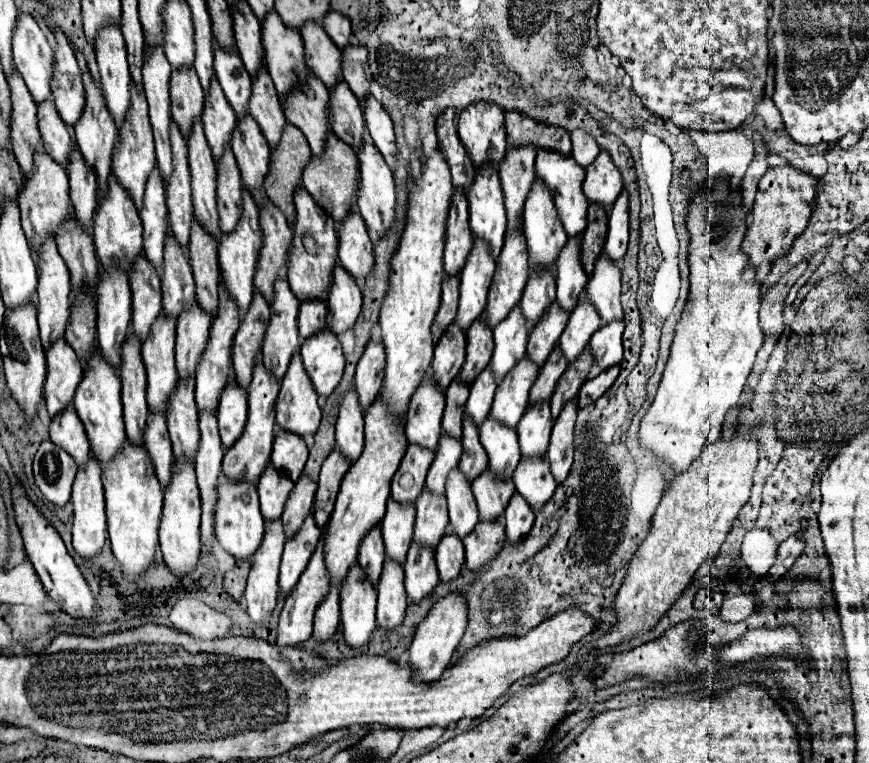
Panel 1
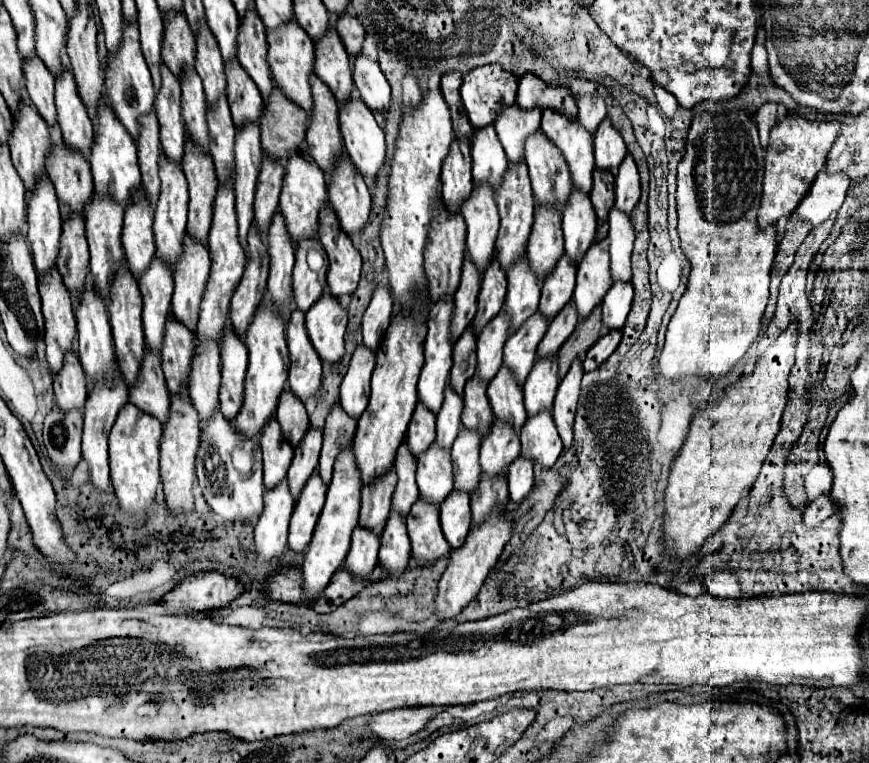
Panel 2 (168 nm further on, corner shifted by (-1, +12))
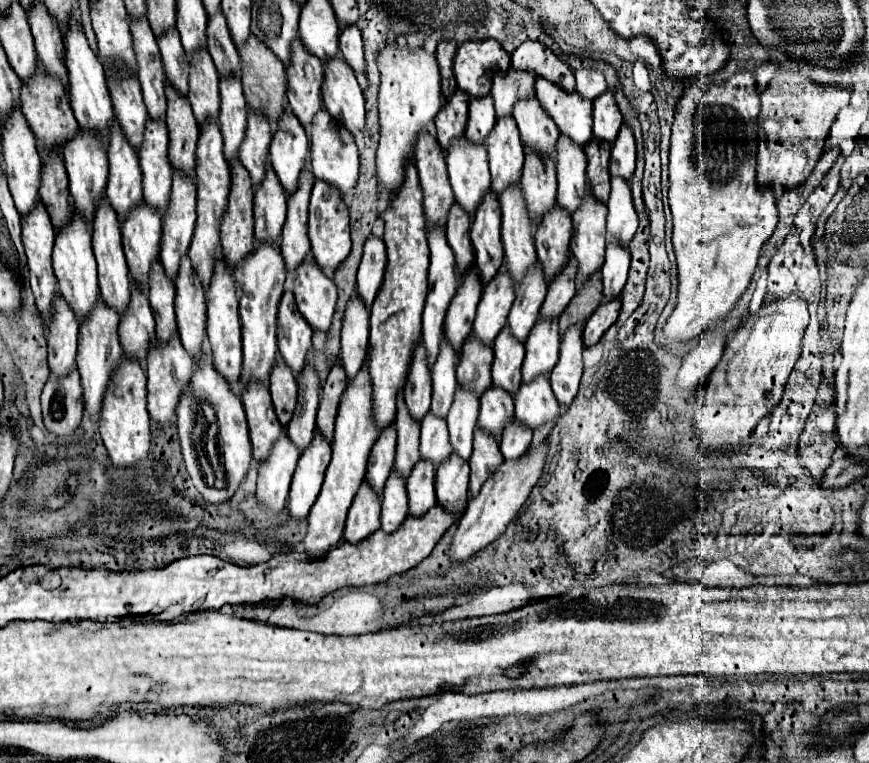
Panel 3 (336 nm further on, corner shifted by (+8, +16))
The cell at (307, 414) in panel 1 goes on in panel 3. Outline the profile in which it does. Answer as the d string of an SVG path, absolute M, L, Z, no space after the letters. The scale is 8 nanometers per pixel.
M284 292L278 308L278 348L280 354L298 378L306 366L306 354L312 346L312 328L294 304L292 292Z

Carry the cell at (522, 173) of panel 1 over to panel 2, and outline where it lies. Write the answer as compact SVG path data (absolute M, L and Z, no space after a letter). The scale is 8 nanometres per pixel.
M517 104L503 108L495 120L495 130L505 148L509 162L523 160L523 144L531 132L539 128L541 108L523 110Z

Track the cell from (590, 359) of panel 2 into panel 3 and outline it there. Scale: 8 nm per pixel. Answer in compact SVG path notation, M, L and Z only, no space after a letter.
M610 300L610 302L602 304L584 326L584 332L582 332L584 346L590 348L590 346L598 344L602 334L616 322L618 314L620 314L620 300Z

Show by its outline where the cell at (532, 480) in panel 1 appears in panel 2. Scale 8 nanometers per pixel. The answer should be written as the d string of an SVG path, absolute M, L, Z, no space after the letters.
M543 410L535 416L529 416L521 428L521 456L541 462L543 468L551 468L559 454L563 452L563 442L559 438L551 410Z

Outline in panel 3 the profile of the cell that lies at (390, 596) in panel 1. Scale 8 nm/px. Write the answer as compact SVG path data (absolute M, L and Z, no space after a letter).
M392 472L392 476L386 480L386 488L384 488L384 498L382 498L382 530L386 534L394 534L400 524L406 520L408 516L408 496L406 496L406 486L402 476L396 476L396 472Z

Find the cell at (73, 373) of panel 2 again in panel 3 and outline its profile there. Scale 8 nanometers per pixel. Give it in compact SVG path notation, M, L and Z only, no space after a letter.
M54 298L54 318L48 324L48 366L52 376L68 376L76 368L76 340L78 322L74 312L62 300Z

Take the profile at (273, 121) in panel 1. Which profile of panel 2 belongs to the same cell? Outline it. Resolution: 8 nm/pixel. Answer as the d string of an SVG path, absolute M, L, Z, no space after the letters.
M251 4L251 10L239 20L239 36L237 36L237 60L259 86L263 100L267 100L271 92L271 70L267 64L267 40L265 26Z

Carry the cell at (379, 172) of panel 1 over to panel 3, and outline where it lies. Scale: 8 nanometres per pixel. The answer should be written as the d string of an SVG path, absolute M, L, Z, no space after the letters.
M334 58L326 62L326 78L322 84L322 98L328 114L334 122L350 130L352 134L364 130L364 96L356 82L356 74L342 60Z

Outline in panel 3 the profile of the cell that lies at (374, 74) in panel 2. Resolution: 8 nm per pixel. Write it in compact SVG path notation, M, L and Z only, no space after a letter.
M346 26L340 34L340 50L348 66L356 72L356 76L366 74L366 60L364 60L364 46L362 36L356 26Z

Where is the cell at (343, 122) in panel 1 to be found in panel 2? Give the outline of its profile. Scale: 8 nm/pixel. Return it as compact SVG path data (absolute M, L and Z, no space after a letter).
M331 26L325 36L315 42L313 72L333 90L337 102L345 102L353 94L353 74L345 46Z

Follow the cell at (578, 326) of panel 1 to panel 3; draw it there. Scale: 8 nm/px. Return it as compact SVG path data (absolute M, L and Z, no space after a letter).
M588 192L582 208L572 214L572 222L570 252L578 262L578 280L584 284L604 264L606 206Z

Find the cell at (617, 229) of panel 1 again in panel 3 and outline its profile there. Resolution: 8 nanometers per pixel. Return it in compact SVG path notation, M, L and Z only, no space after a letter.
M624 124L618 132L616 142L612 144L612 158L610 158L610 176L622 176L624 180L630 180L634 174L636 164L636 144L630 128Z

